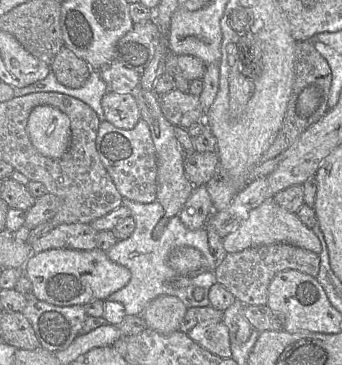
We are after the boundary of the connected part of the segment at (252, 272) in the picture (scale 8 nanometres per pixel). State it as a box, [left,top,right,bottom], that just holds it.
[213,243,319,305]

